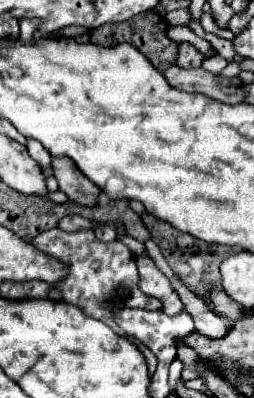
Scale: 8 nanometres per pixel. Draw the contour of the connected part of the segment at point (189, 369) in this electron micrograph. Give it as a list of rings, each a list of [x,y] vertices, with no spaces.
[[[177,341],[177,359],[183,363],[183,371],[181,371],[183,381],[191,381],[191,379],[199,377],[199,375],[195,375],[195,363],[199,357],[191,347],[185,347],[183,343]]]

